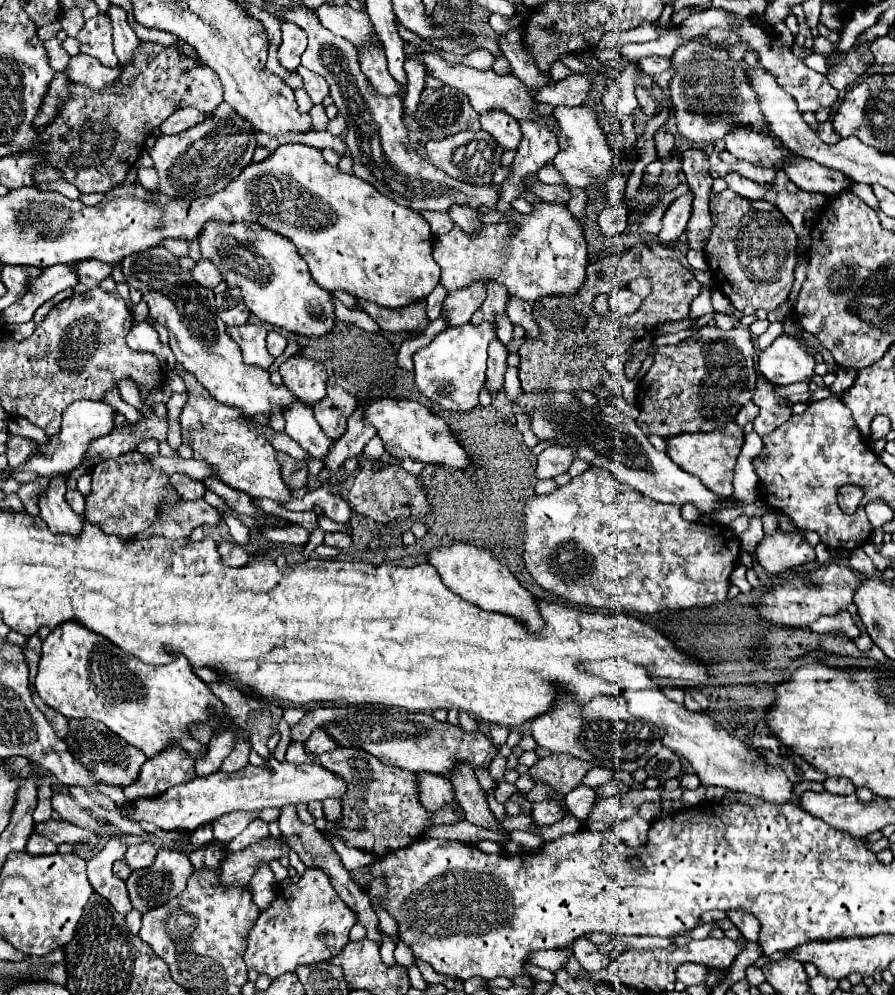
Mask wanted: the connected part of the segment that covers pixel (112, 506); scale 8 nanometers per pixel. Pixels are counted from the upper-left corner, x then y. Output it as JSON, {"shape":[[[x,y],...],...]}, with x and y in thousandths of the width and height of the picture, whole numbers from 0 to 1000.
{"shape":[[[141,455],[141,457],[134,457],[132,461],[121,461],[103,471],[103,493],[96,499],[96,516],[94,518],[96,518],[96,524],[114,530],[114,534],[118,538],[145,540],[145,538],[152,538],[152,536],[165,532],[174,524],[177,510],[183,502],[188,502],[190,506],[201,504],[201,499],[188,491],[188,479],[172,473],[159,455]]]}

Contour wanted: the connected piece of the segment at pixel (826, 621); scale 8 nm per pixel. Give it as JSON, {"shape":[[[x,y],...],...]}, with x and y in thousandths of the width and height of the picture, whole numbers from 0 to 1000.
{"shape":[[[936,614],[936,618],[923,618],[914,622],[909,628],[905,628],[907,634],[912,636],[925,636],[925,634],[943,634],[952,642],[961,638],[961,632],[954,628],[952,620],[947,614]]]}

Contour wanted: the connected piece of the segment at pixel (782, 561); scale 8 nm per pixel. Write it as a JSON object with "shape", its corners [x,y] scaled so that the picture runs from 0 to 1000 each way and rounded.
{"shape":[[[872,532],[854,538],[842,558],[847,566],[863,578],[898,566],[907,566],[912,562],[909,550],[894,536],[878,536]]]}

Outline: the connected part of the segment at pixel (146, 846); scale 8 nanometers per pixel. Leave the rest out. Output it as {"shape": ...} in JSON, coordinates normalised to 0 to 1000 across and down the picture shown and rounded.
{"shape":[[[161,845],[154,849],[145,849],[141,855],[141,867],[147,873],[161,873],[168,871],[174,861],[174,849],[170,845]]]}

